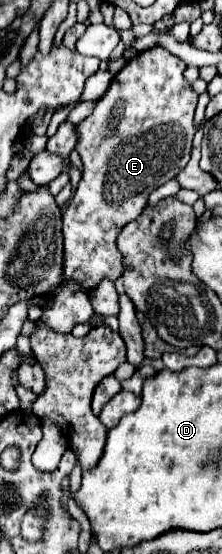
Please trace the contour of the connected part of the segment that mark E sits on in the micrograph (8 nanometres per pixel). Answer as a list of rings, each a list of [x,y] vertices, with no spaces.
[[[153,47],[141,51],[137,57],[127,61],[127,65],[113,77],[107,93],[97,101],[95,111],[77,125],[79,143],[77,151],[83,161],[83,177],[75,195],[71,197],[63,213],[63,237],[65,237],[65,279],[75,279],[87,291],[95,289],[103,277],[115,281],[121,273],[121,253],[115,239],[121,227],[141,215],[147,205],[147,197],[177,177],[177,173],[187,165],[191,157],[191,143],[195,135],[195,107],[197,95],[189,83],[183,79],[187,65],[163,47]]]

